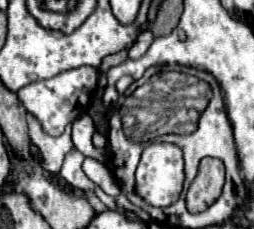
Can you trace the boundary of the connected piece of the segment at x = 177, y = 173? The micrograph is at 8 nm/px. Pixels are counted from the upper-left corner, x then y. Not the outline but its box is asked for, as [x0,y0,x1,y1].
[136,142,184,206]

